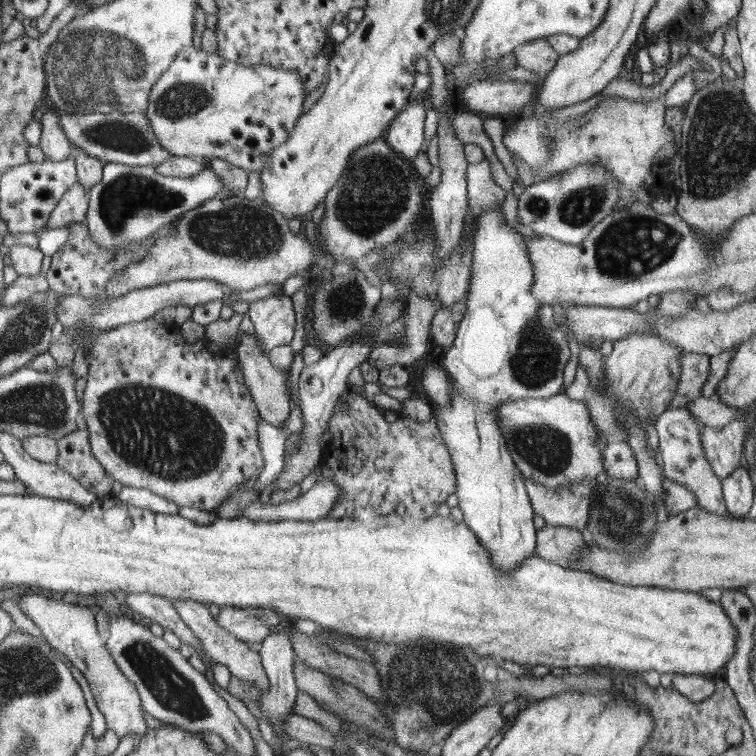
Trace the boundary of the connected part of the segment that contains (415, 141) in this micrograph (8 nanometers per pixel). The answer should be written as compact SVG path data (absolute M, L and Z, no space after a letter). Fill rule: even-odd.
M422 96L412 99L408 107L394 120L384 140L400 157L414 161L424 144L426 100Z

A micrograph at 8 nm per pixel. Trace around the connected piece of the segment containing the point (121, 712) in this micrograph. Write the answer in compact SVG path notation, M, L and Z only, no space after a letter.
M39 594L17 595L16 602L23 613L42 630L47 642L66 656L74 668L78 668L86 677L98 710L104 715L107 728L114 730L119 739L124 738L126 734L144 736L148 726L138 690L120 671L111 656L107 648L107 639L99 634L94 612L82 606L78 608L76 604L71 605L66 601L58 601Z

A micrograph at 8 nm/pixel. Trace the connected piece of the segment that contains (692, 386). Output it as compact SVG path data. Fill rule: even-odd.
M683 353L681 358L683 374L676 395L684 396L686 400L698 399L703 394L704 383L710 375L710 356L708 354Z

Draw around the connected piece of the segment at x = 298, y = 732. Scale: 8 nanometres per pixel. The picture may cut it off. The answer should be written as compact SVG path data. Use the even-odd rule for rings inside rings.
M292 712L284 718L282 727L284 727L284 733L288 733L289 738L295 738L302 743L314 744L335 752L336 741L334 741L332 732L312 719Z

